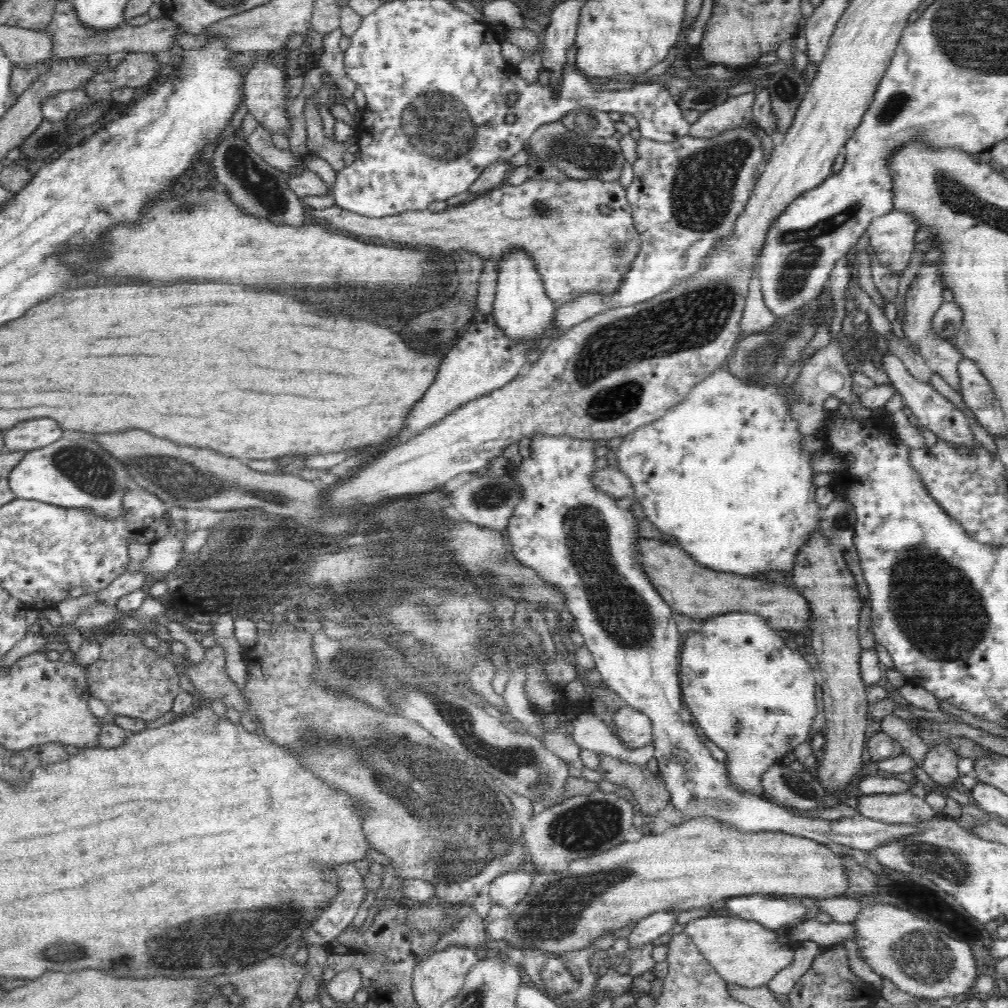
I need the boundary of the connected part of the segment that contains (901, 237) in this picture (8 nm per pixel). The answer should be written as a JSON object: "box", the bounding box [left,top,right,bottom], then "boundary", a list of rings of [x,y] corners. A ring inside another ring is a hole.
{"box":[867,209,917,274],"boundary":[[[894,209],[883,214],[867,228],[869,243],[874,250],[872,256],[882,267],[892,273],[902,274],[912,258],[912,250],[916,246],[917,215],[911,212]]]}

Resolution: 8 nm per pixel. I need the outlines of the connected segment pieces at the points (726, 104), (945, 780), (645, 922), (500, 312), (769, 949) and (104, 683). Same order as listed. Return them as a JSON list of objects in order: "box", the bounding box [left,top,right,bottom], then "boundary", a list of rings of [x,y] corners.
[{"box":[690,92,756,138],"boundary":[[[756,92],[728,97],[722,104],[705,110],[690,126],[691,138],[714,138],[726,130],[742,130],[752,120]]]},{"box":[923,743,961,786],"boundary":[[[942,743],[929,750],[923,761],[923,768],[934,782],[946,786],[961,778],[957,767],[959,759],[950,746]]]},{"box":[627,910,678,950],"boundary":[[[667,910],[642,918],[627,936],[630,950],[636,950],[636,948],[652,942],[662,934],[666,934],[666,932],[672,933],[677,916],[678,912]]]},{"box":[490,248,556,339],"boundary":[[[509,248],[501,256],[490,320],[501,327],[511,339],[532,339],[549,330],[556,309],[555,302],[546,294],[535,260],[523,248]]]},{"box":[684,914,797,987],"boundary":[[[711,914],[706,917],[692,919],[686,926],[684,926],[684,933],[686,933],[692,942],[698,947],[698,950],[704,955],[718,974],[727,982],[734,983],[745,987],[757,987],[768,985],[770,979],[788,966],[793,959],[797,944],[792,944],[790,938],[780,937],[776,933],[770,933],[761,924],[754,921],[744,921],[741,918],[734,916],[712,916]]]},{"box":[85,632,180,721],"boundary":[[[122,632],[109,637],[101,646],[101,655],[88,666],[85,679],[91,696],[100,699],[115,715],[152,721],[173,707],[180,687],[179,672],[172,662],[147,648],[137,634]]]}]

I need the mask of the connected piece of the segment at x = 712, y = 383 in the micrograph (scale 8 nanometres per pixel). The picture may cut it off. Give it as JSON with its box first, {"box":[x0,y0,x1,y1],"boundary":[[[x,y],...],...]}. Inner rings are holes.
{"box":[616,367,824,578],"boundary":[[[723,367],[716,369],[712,374],[709,374],[702,382],[699,382],[692,390],[687,394],[686,398],[674,406],[668,411],[662,418],[656,419],[654,422],[639,426],[636,430],[623,436],[622,442],[619,446],[616,446],[616,468],[624,473],[628,478],[633,488],[633,496],[637,499],[637,502],[642,505],[646,518],[658,527],[660,532],[670,534],[675,538],[676,544],[685,552],[688,553],[698,565],[706,566],[706,569],[718,570],[718,573],[732,573],[740,574],[744,578],[764,578],[764,574],[767,574],[768,578],[784,578],[785,574],[792,574],[792,570],[795,568],[795,563],[798,561],[799,549],[803,545],[807,544],[807,541],[811,540],[811,537],[815,534],[823,534],[823,530],[820,528],[820,518],[823,517],[824,506],[820,506],[820,502],[816,502],[814,498],[816,496],[816,454],[812,453],[812,450],[808,450],[808,435],[802,434],[798,431],[798,423],[792,419],[790,415],[790,408],[798,402],[800,398],[800,392],[794,388],[794,385],[788,386],[788,382],[773,382],[772,384],[760,384],[760,383],[745,383],[743,379],[733,375],[728,368]]]}

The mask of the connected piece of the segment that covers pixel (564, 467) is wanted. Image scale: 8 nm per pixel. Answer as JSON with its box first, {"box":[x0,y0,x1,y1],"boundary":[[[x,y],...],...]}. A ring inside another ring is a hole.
{"box":[507,437,922,850],"boundary":[[[534,437],[530,444],[531,455],[522,458],[521,464],[512,465],[508,468],[507,474],[510,474],[513,479],[518,480],[523,487],[523,498],[518,504],[518,508],[515,509],[515,513],[512,515],[512,518],[508,520],[508,539],[510,539],[510,547],[516,552],[516,560],[524,563],[524,566],[530,567],[532,570],[535,570],[544,580],[547,580],[551,584],[555,584],[559,587],[559,590],[562,591],[564,595],[567,595],[567,606],[565,609],[574,616],[575,626],[578,628],[580,635],[584,637],[586,644],[586,649],[592,654],[598,672],[602,675],[604,684],[608,686],[610,690],[618,694],[621,697],[621,701],[625,704],[630,705],[636,710],[642,711],[646,716],[652,721],[652,734],[654,734],[654,747],[653,750],[656,751],[655,758],[658,761],[659,772],[662,774],[678,774],[678,772],[694,772],[694,776],[664,776],[661,778],[665,782],[665,788],[668,789],[670,794],[670,801],[675,806],[676,810],[683,816],[684,820],[712,820],[715,824],[724,825],[725,828],[740,830],[744,833],[786,833],[793,834],[797,837],[809,838],[810,840],[819,842],[820,844],[828,845],[835,847],[837,844],[844,844],[844,846],[849,846],[850,848],[858,848],[858,850],[874,850],[882,845],[888,845],[894,841],[906,840],[910,836],[914,836],[919,832],[922,832],[922,828],[910,824],[888,824],[882,821],[872,820],[872,818],[866,818],[862,815],[856,815],[854,817],[844,817],[843,819],[838,819],[837,821],[832,820],[822,820],[820,817],[808,818],[808,816],[796,816],[792,812],[788,812],[786,808],[782,808],[782,805],[778,803],[773,803],[768,800],[764,800],[764,796],[755,795],[748,790],[744,790],[742,787],[734,786],[734,783],[731,781],[730,774],[728,774],[727,763],[714,760],[712,754],[708,751],[708,748],[704,745],[703,736],[698,736],[700,732],[695,726],[691,725],[684,721],[680,717],[680,709],[683,706],[683,696],[681,693],[681,683],[679,676],[679,661],[681,655],[682,641],[684,636],[682,636],[677,629],[676,622],[672,618],[674,613],[671,610],[671,607],[666,604],[665,600],[660,598],[660,594],[656,590],[652,590],[652,584],[648,582],[648,577],[644,574],[644,569],[640,570],[640,566],[636,566],[636,554],[632,554],[632,538],[636,538],[637,532],[637,522],[633,518],[633,514],[628,510],[624,510],[617,505],[617,499],[609,494],[602,493],[600,489],[594,488],[592,477],[593,474],[598,470],[595,467],[594,461],[596,460],[596,455],[594,455],[594,449],[597,448],[594,445],[594,441],[582,441],[582,440],[572,440],[573,437],[568,438],[544,438],[544,437]]]}

